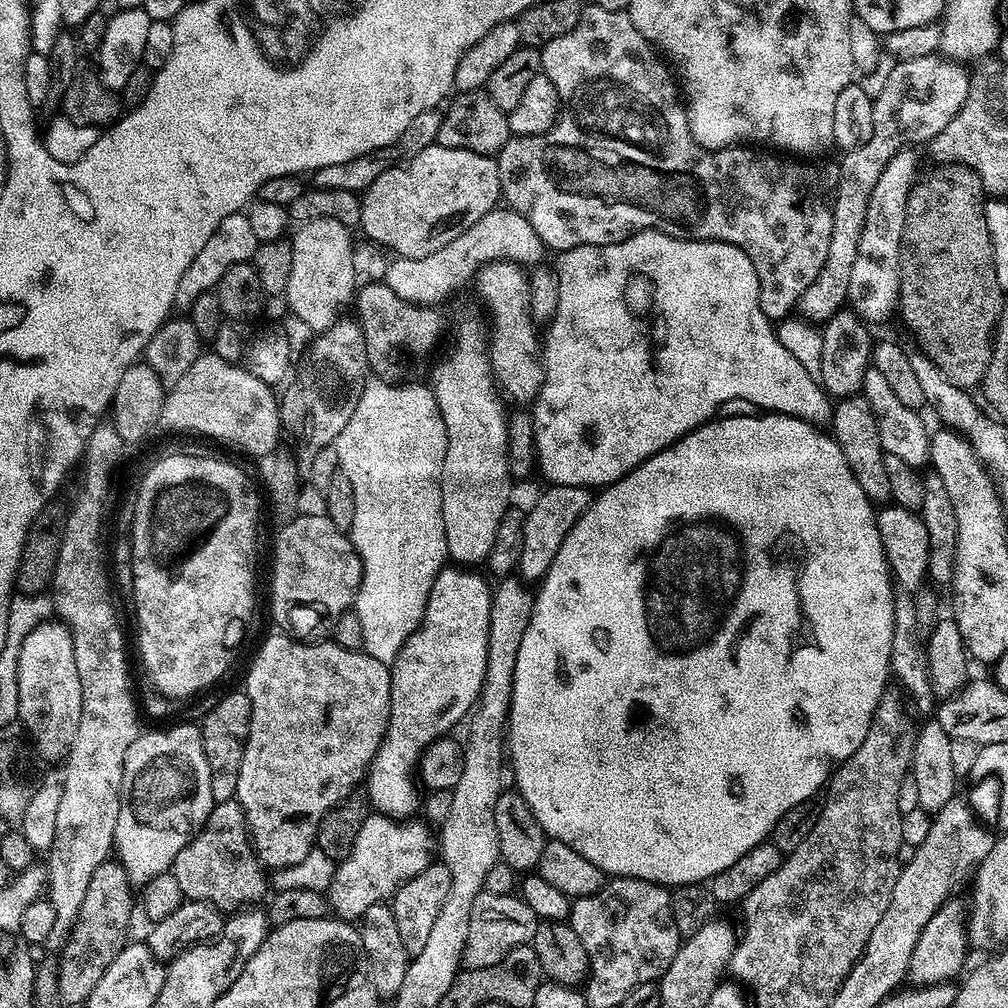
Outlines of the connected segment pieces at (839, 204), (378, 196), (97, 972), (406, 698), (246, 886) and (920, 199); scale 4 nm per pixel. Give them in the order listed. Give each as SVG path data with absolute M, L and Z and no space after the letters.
M943 55L927 56L926 58L910 58L896 60L889 70L880 93L875 93L872 109L874 110L874 134L870 134L870 142L857 148L849 148L843 153L844 161L838 164L840 181L836 184L836 195L832 198L832 217L834 226L830 230L830 251L826 254L826 266L822 266L822 274L814 278L810 290L802 294L798 305L799 311L809 321L823 322L841 311L848 304L850 290L850 273L854 271L854 258L858 258L858 242L862 238L862 226L866 222L866 206L870 206L870 194L874 194L874 185L878 183L878 174L886 170L886 162L894 158L894 154L905 146L920 146L920 143L932 141L938 134L950 126L950 122L962 110L962 106L972 91L973 81L968 81L968 72L963 63Z
M434 143L422 154L414 154L409 160L401 160L390 170L378 174L374 182L360 196L360 228L369 236L373 245L396 252L397 257L426 258L434 250L442 250L446 242L454 242L462 230L470 230L482 214L501 203L500 175L495 159L470 150L454 150Z
M109 858L102 862L102 866L98 866L98 870L94 870L94 874L90 874L86 902L82 902L82 910L78 910L78 922L62 949L62 962L58 964L58 996L65 1005L83 1005L88 1001L106 966L110 966L124 945L129 943L128 927L132 924L132 908L134 912L134 885L128 879L128 871L115 859Z
M445 566L434 578L424 611L424 621L410 634L410 638L390 665L390 718L384 735L384 743L366 769L366 799L377 813L395 818L412 818L422 804L422 796L416 793L417 781L414 769L430 742L447 737L460 719L463 721L475 709L486 674L486 654L490 638L490 610L493 589L479 576L479 571L468 566Z
M235 800L212 805L207 822L186 846L182 846L182 850L178 850L170 871L178 878L178 886L187 899L204 900L221 910L239 910L265 899L266 872L256 859L244 811Z
M940 162L937 168L932 168L928 173L921 175L916 181L916 185L910 190L910 198L906 202L906 226L902 230L902 238L900 239L900 303L898 305L898 314L904 318L905 324L912 330L913 336L916 338L919 351L923 352L925 356L930 358L930 362L934 362L934 366L938 366L938 370L942 370L942 374L946 374L946 378L950 378L950 382L954 382L954 386L965 390L973 390L972 388L979 389L984 382L984 375L990 366L990 358L992 357L992 342L996 334L996 324L1000 320L1000 312L1006 307L1005 289L1000 287L998 282L998 274L996 273L996 251L992 249L992 235L986 226L986 218L984 217L984 201L986 193L984 190L984 183L978 178L978 174L974 169L968 167L966 164L956 164L953 162Z

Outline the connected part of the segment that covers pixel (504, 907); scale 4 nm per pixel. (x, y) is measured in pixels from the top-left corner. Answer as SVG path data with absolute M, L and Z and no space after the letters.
M480 892L478 898L474 898L474 906L470 910L470 934L466 934L463 967L494 966L494 962L506 958L510 950L523 944L531 944L537 923L534 910L530 910L528 903L519 895L503 896Z

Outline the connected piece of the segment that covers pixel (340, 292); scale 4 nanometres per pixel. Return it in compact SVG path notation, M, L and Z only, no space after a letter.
M334 218L306 220L297 228L300 229L297 232L295 229L290 236L292 265L286 301L292 307L289 309L294 310L294 314L302 318L302 322L320 326L337 315L336 308L344 308L347 304L349 307L353 303L354 293L358 288L352 257L353 233L342 226L342 222L334 222Z

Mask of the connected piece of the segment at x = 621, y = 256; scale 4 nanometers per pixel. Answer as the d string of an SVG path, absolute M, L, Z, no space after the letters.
M636 230L622 242L613 244L583 244L566 248L555 253L554 271L558 278L558 310L551 324L547 325L547 338L542 344L544 357L544 385L530 408L538 468L548 482L562 486L578 486L589 490L599 490L616 480L621 480L630 470L634 470L646 458L669 448L675 440L680 440L687 432L693 432L707 424L717 415L722 402L742 398L752 402L758 410L768 414L793 416L805 420L807 424L824 426L831 421L833 401L802 367L794 355L782 346L773 321L762 314L760 305L760 283L754 274L754 262L738 246L721 240L683 240L670 234L651 230Z

